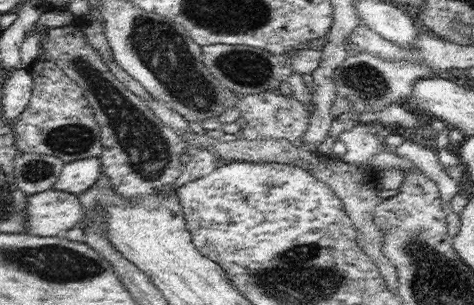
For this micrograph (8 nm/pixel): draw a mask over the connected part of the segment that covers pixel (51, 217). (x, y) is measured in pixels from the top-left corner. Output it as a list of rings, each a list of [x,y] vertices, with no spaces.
[[[54,188],[27,195],[27,232],[36,236],[63,235],[83,222],[79,195]]]

